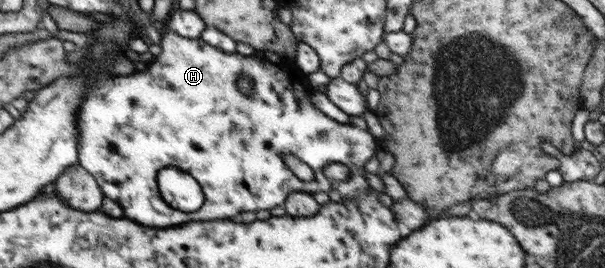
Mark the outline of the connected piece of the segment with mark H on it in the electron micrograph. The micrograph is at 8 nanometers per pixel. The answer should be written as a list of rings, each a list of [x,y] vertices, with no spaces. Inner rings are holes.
[[[167,28],[163,36],[159,41],[159,48],[161,52],[154,56],[153,62],[147,64],[147,68],[144,72],[136,72],[135,74],[121,76],[113,75],[112,77],[101,77],[99,81],[95,81],[91,87],[87,87],[87,93],[81,101],[81,111],[77,111],[77,124],[79,124],[79,160],[80,165],[89,171],[99,183],[102,189],[102,193],[106,198],[113,200],[121,206],[123,210],[123,216],[125,218],[133,218],[135,222],[143,222],[143,226],[157,226],[157,228],[165,228],[165,226],[175,226],[175,224],[183,224],[183,222],[195,222],[195,220],[223,220],[223,218],[233,218],[235,214],[241,214],[242,212],[253,212],[258,210],[270,211],[275,206],[283,204],[287,196],[290,193],[301,192],[312,195],[314,192],[331,192],[331,190],[337,190],[340,197],[343,198],[359,198],[359,196],[365,196],[369,190],[367,186],[367,180],[363,176],[363,166],[365,162],[375,154],[375,144],[373,144],[373,138],[361,130],[361,128],[355,128],[349,124],[339,124],[331,118],[327,118],[323,112],[319,112],[313,104],[311,104],[311,86],[309,86],[309,78],[307,73],[301,72],[299,68],[295,68],[295,64],[289,62],[289,56],[280,55],[278,52],[273,51],[257,51],[247,56],[239,53],[225,53],[225,51],[219,50],[217,47],[209,45],[209,43],[203,42],[200,37],[196,39],[183,38],[181,35],[175,34],[175,31]],[[239,78],[249,78],[251,80],[251,88],[249,88],[249,94],[242,94],[237,89],[237,80]],[[285,154],[291,154],[295,156],[297,160],[301,160],[313,170],[313,180],[305,182],[299,180],[293,172],[289,170],[289,167],[285,165],[283,156]],[[339,163],[344,164],[349,168],[349,178],[345,180],[339,180],[337,182],[331,182],[325,178],[323,174],[323,167],[327,164]],[[172,166],[182,170],[193,177],[197,184],[201,187],[204,200],[199,210],[194,212],[179,212],[179,210],[171,210],[166,202],[161,200],[159,192],[157,192],[156,176],[157,171],[161,168]]]

